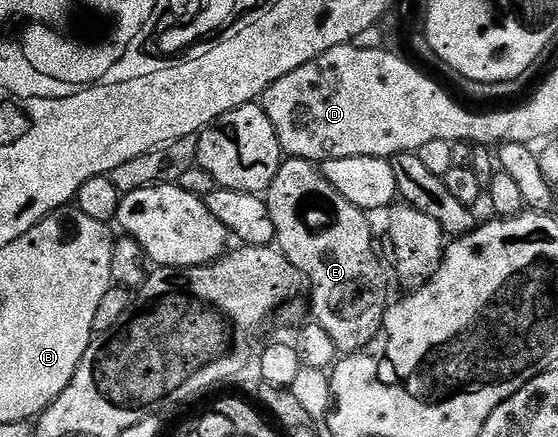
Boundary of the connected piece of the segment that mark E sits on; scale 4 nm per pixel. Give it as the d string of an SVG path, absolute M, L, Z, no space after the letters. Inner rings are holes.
M283 159L280 170L272 182L272 186L264 194L264 199L268 210L272 214L274 239L278 251L286 255L288 262L292 262L295 273L297 273L301 279L303 276L303 278L310 283L310 308L314 311L314 316L312 316L313 323L324 326L324 330L332 338L332 342L336 342L339 353L349 354L359 352L361 348L368 346L368 342L372 342L372 338L380 330L382 316L388 307L388 299L386 300L386 272L382 269L382 264L378 261L377 254L374 253L374 232L370 229L371 217L363 212L361 208L352 206L352 202L348 202L348 198L344 198L344 194L340 194L340 190L336 190L336 188L328 182L328 178L324 178L321 167L319 167L317 163L309 160Z

